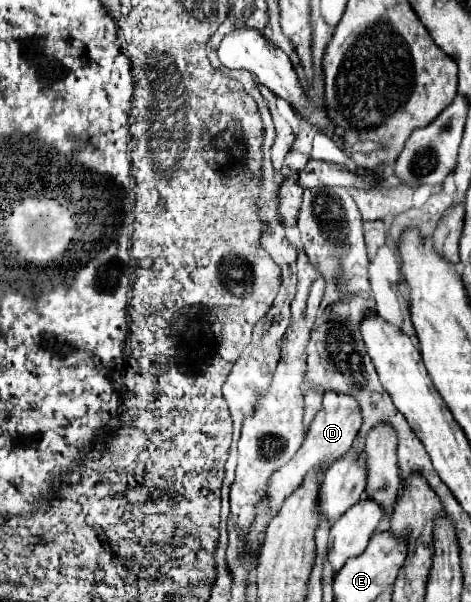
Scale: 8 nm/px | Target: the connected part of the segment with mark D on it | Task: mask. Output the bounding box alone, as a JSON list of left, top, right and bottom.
[247,390,361,548]

